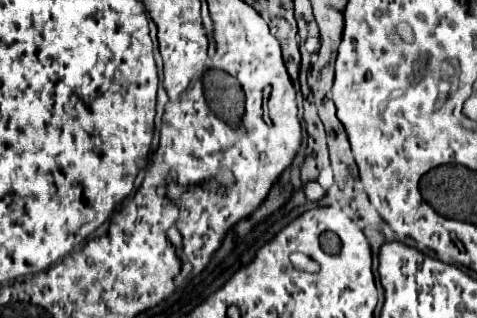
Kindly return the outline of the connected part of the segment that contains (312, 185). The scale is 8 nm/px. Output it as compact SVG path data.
M308 182L304 192L306 192L308 200L312 200L312 202L318 202L318 200L322 200L326 196L326 190L318 182Z

